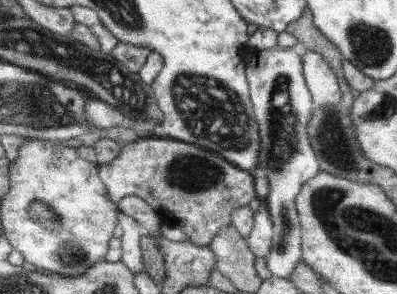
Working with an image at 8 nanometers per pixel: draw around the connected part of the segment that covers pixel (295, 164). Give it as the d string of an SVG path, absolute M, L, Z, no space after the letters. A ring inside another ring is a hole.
M296 43L287 48L276 46L260 50L245 65L249 96L260 130L258 169L255 169L254 175L268 180L269 184L269 192L263 198L273 223L274 235L272 249L265 260L267 269L274 277L289 278L302 259L301 225L295 199L302 186L321 171L306 135L310 114L315 107L303 73L303 55L308 49L306 44Z

